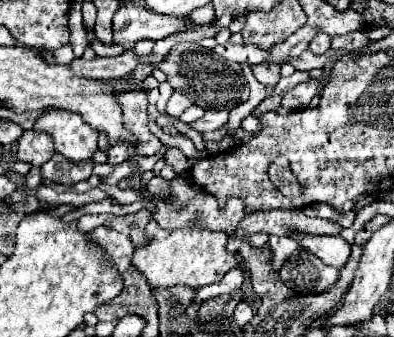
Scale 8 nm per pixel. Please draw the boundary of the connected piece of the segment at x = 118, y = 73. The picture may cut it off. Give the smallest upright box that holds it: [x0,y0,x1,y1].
[69,50,161,80]

